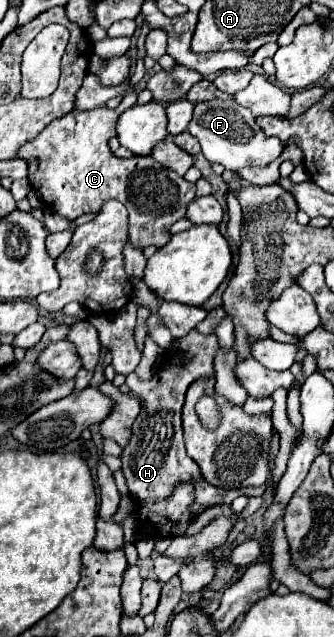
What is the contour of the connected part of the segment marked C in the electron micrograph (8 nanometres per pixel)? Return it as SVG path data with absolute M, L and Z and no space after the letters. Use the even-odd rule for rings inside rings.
M139 91L127 93L115 109L99 105L91 111L71 111L55 119L33 141L25 143L17 151L17 157L27 161L31 187L41 193L55 213L74 220L83 213L99 211L109 199L117 199L129 211L131 243L139 247L163 247L171 237L169 227L185 217L185 207L195 197L195 183L185 181L149 157L113 157L107 141L116 137L115 121L125 109L137 103L137 95Z

